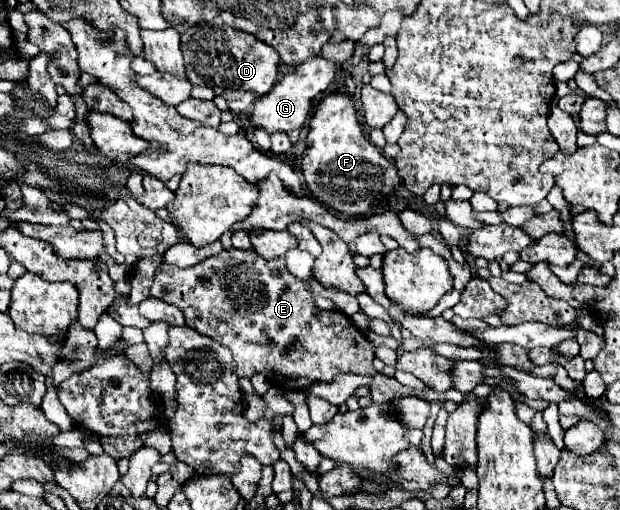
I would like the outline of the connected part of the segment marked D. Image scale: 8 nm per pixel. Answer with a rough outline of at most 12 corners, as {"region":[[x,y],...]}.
{"region":[[228,25],[182,33],[186,77],[250,113],[278,53]]}

